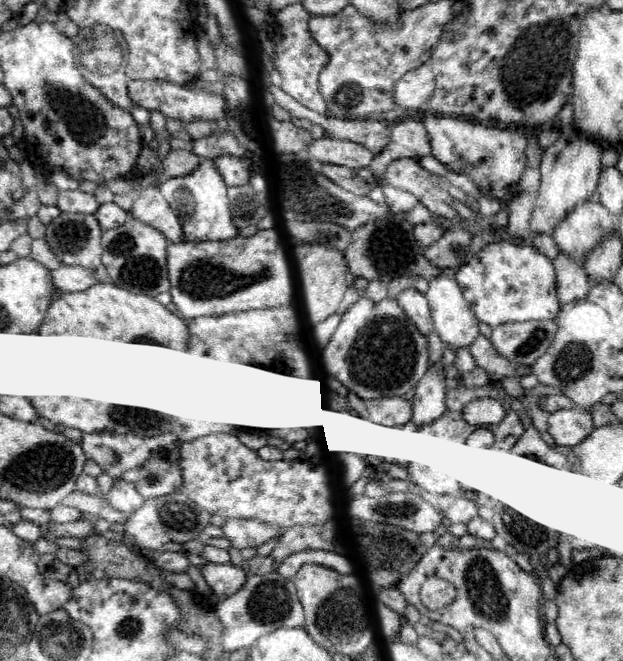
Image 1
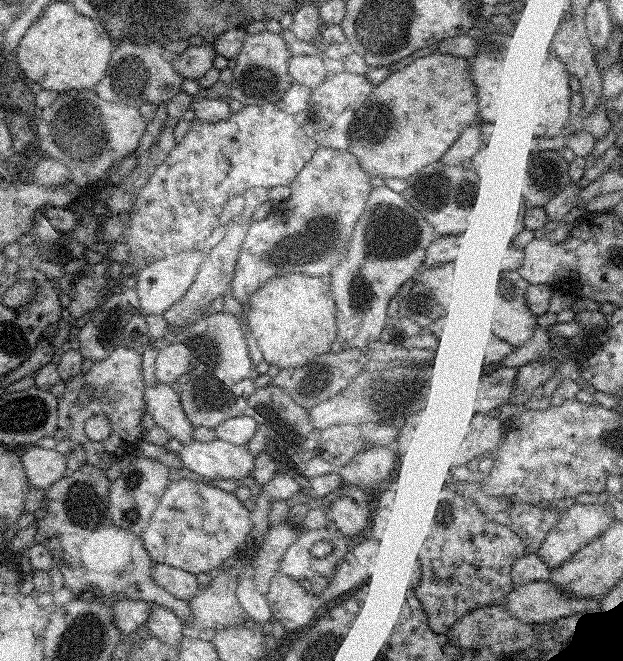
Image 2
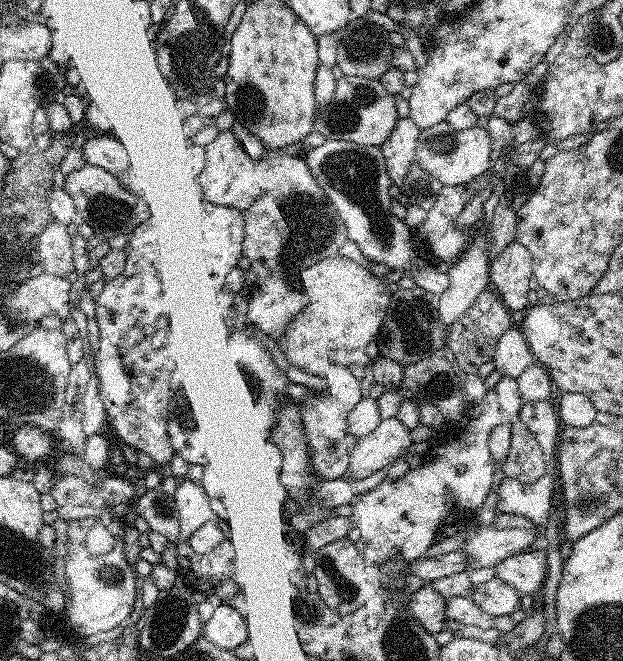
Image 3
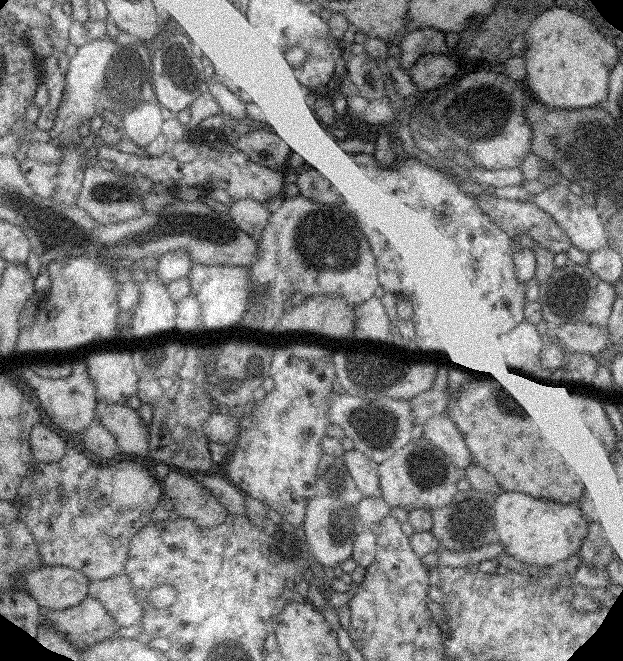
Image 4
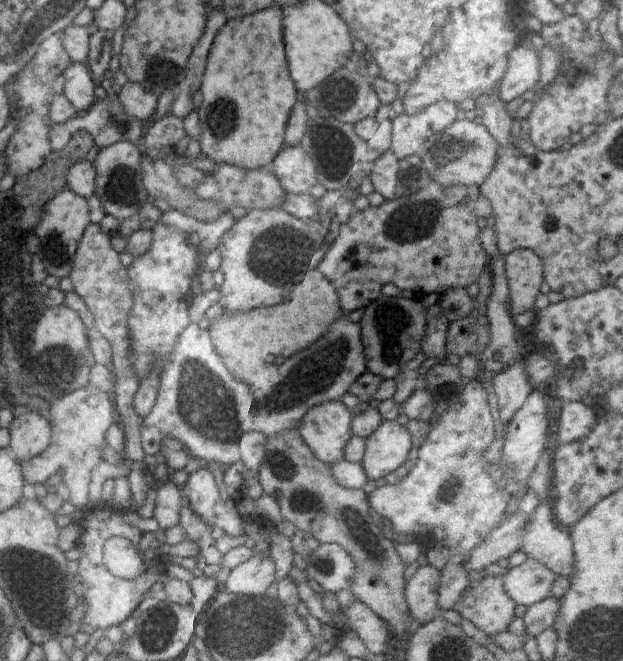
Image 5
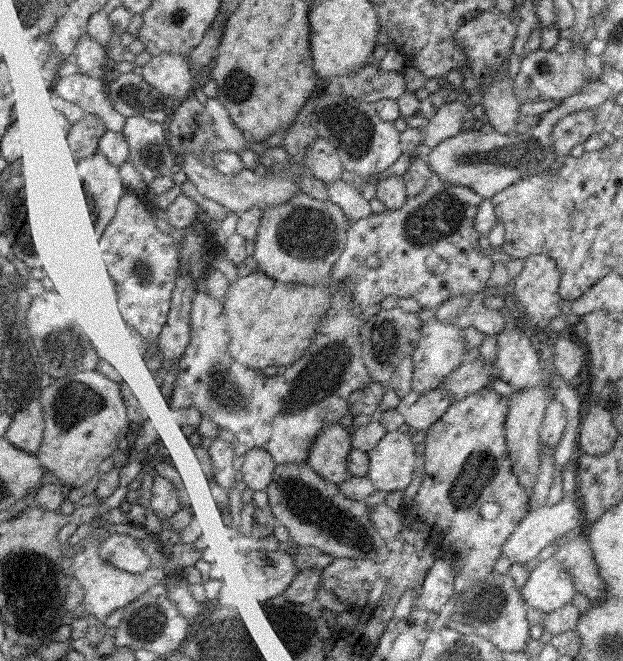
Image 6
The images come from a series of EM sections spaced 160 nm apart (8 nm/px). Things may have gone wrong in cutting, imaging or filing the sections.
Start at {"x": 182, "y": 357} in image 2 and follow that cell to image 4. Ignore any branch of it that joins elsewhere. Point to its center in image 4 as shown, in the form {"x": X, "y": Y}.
{"x": 249, "y": 216}

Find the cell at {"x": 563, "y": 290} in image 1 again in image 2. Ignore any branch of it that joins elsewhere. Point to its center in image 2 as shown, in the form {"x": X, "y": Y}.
{"x": 182, "y": 586}

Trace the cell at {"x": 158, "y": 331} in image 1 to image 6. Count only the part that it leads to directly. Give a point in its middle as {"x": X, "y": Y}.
{"x": 265, "y": 75}

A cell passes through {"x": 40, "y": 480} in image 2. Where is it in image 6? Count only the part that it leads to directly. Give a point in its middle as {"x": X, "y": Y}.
{"x": 268, "y": 576}

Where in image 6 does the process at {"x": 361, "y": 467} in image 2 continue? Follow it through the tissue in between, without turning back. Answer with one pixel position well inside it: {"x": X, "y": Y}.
{"x": 528, "y": 408}

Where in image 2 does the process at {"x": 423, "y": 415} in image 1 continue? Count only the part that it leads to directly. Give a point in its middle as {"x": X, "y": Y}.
{"x": 162, "y": 403}

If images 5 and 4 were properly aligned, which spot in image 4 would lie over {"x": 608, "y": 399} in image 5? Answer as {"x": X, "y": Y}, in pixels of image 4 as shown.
{"x": 34, "y": 491}

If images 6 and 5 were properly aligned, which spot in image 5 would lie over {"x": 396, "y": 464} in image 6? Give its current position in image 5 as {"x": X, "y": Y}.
{"x": 396, "y": 450}

